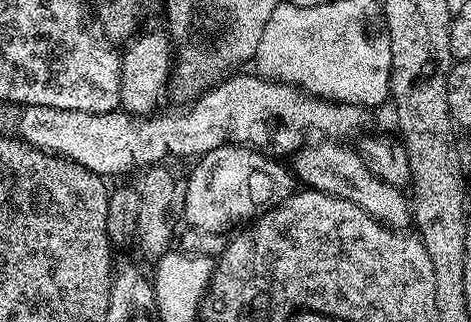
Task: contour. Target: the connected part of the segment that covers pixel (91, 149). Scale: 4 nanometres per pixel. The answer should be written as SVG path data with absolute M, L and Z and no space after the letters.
M234 73L234 74L231 74L231 75L234 75L231 77L231 79L226 79L226 78L223 78L220 82L223 81L223 83L220 83L217 85L217 83L213 86L213 89L210 89L210 90L207 90L204 94L200 95L198 98L195 98L193 100L193 102L191 102L189 104L189 106L187 107L190 107L187 109L187 111L170 111L167 113L167 115L162 115L163 113L155 113L149 117L139 117L137 115L128 115L126 114L125 111L119 109L117 111L109 111L108 113L84 113L83 111L69 111L68 109L52 109L51 107L45 107L44 105L36 105L35 107L27 107L27 106L23 106L21 108L21 111L22 111L22 120L19 121L18 123L18 131L17 131L17 134L20 136L21 140L23 143L28 143L30 144L31 147L39 147L39 149L41 149L42 151L51 151L51 153L53 155L63 155L63 157L65 157L65 159L70 159L71 161L73 161L76 165L84 165L84 169L88 169L89 171L91 171L92 173L96 173L97 175L101 175L103 177L111 177L110 175L118 175L121 173L121 171L130 171L133 169L133 167L139 167L139 169L145 169L151 165L158 165L158 164L161 164L163 161L166 161L166 160L169 160L169 159L166 159L169 157L170 153L174 154L174 155L194 155L193 157L201 157L201 156L204 156L206 155L207 153L209 153L209 151L217 151L219 147L225 147L227 145L249 145L255 149L266 149L266 146L269 145L270 143L270 138L273 137L274 135L274 122L277 121L278 119L278 123L280 126L283 127L284 130L286 131L319 131L317 134L319 136L322 136L322 137L329 137L331 139L336 139L336 140L339 140L339 141L346 141L346 140L349 140L349 135L354 135L354 136L357 136L359 133L362 133L362 132L358 132L357 131L362 131L365 129L366 127L366 122L369 121L370 119L370 115L371 115L371 112L369 110L367 110L367 108L365 107L357 107L356 105L352 105L351 103L334 103L332 102L332 100L330 99L320 99L318 98L318 96L316 95L312 95L312 94L309 94L305 91L302 90L301 87L294 87L291 83L280 83L280 82L277 82L275 80L272 80L272 79L263 79L261 75L257 74L257 73L251 73L251 75L238 75L238 74L242 74L242 73Z

